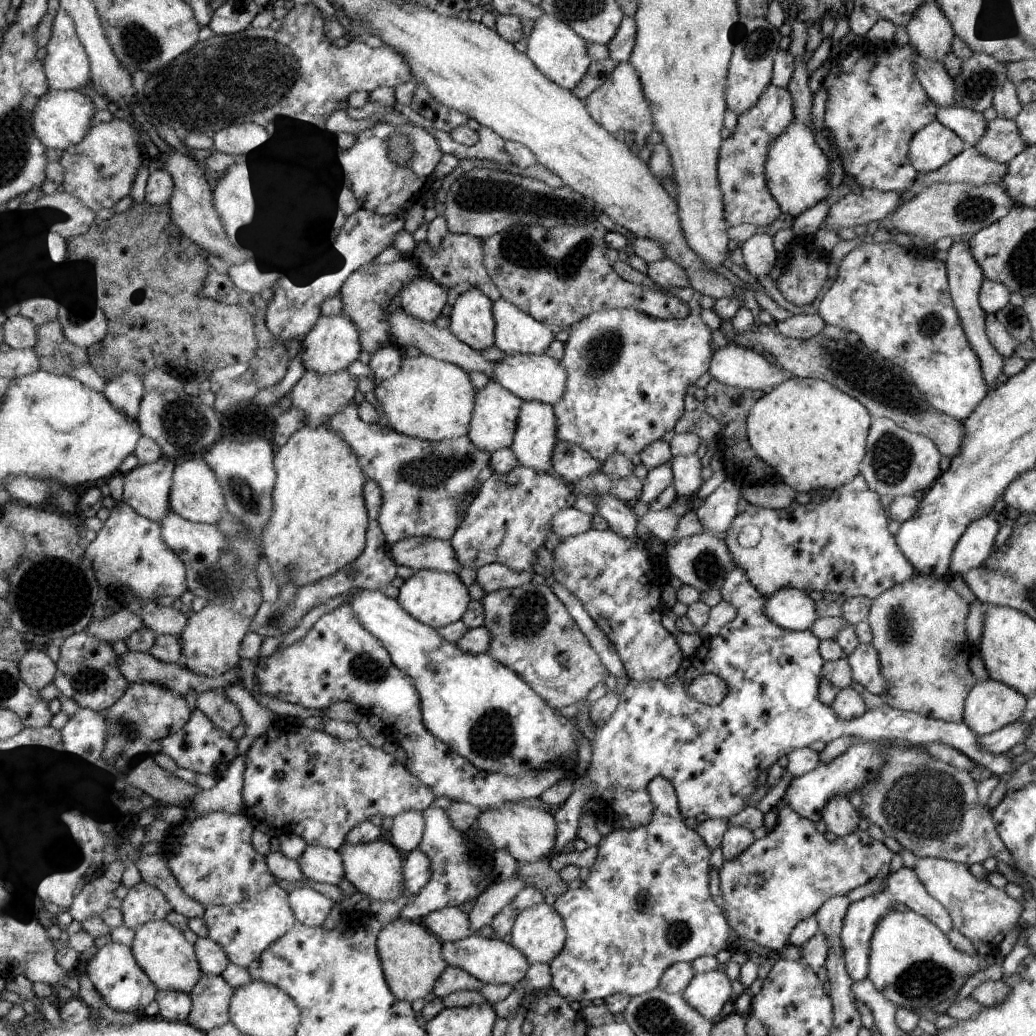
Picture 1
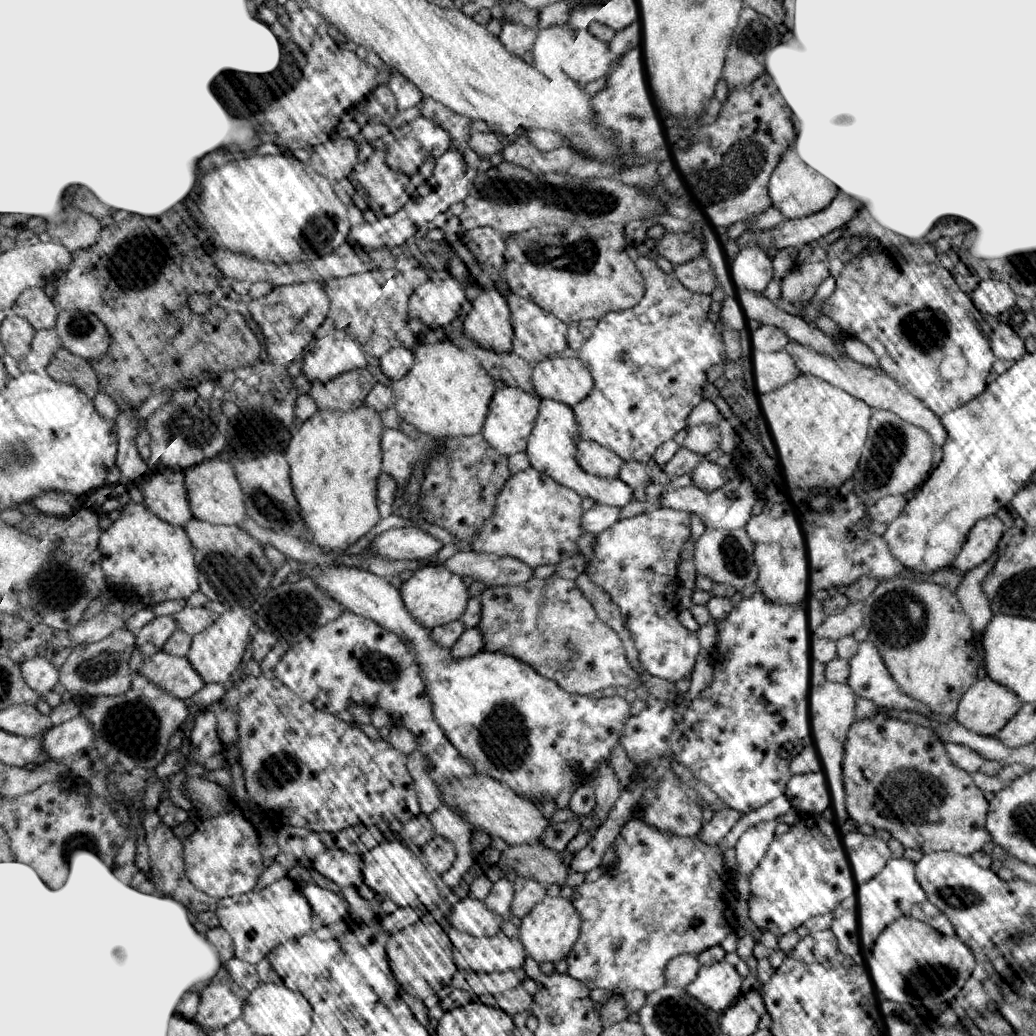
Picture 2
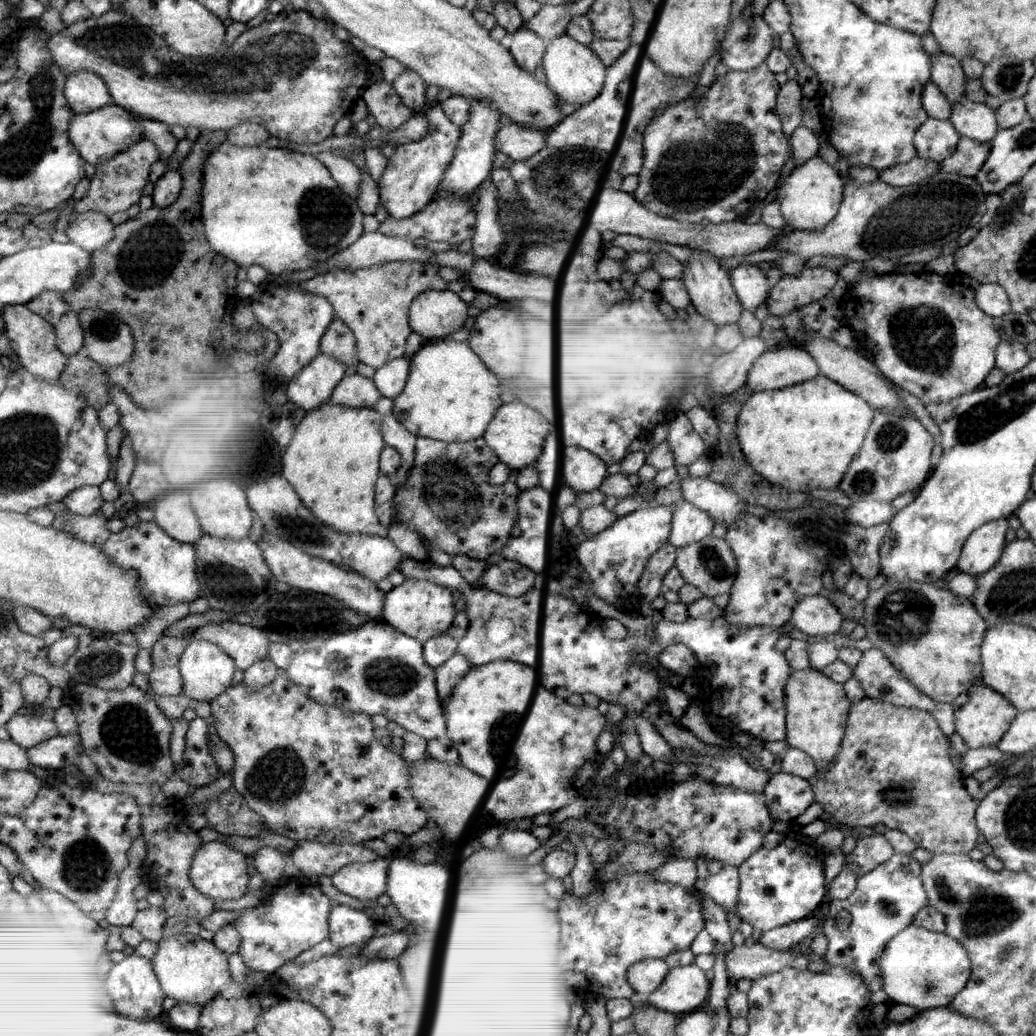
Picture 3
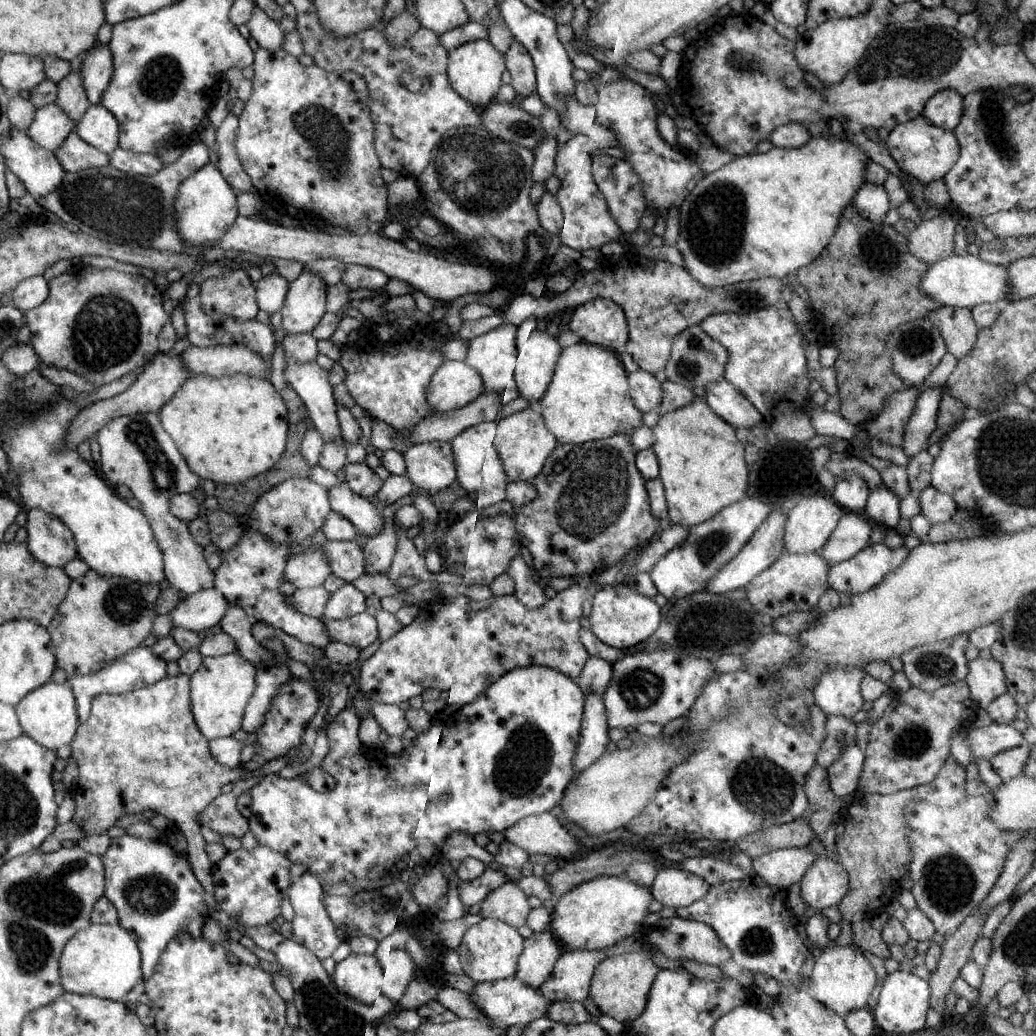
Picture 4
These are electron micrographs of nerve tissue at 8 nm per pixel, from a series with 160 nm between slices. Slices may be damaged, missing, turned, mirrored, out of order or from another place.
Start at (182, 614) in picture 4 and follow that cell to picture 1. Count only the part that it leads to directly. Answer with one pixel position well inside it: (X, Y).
(790, 608)

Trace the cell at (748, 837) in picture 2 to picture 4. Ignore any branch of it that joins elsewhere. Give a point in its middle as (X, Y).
(311, 927)

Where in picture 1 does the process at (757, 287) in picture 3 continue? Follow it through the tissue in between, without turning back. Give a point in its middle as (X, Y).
(759, 254)

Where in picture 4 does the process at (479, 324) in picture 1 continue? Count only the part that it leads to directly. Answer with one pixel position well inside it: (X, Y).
(532, 357)

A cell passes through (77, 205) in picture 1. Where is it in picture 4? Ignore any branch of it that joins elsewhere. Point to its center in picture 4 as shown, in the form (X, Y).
(933, 240)

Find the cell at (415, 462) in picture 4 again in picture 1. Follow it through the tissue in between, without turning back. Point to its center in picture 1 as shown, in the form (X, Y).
(571, 463)

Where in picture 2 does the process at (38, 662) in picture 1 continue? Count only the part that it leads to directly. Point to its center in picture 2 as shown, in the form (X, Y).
(40, 673)

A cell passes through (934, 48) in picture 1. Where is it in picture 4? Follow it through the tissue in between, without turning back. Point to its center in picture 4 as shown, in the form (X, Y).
(71, 98)

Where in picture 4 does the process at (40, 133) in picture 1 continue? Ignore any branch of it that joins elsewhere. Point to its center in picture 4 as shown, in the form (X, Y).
(921, 152)

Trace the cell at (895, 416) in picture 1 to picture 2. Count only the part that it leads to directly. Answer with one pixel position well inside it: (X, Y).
(880, 391)

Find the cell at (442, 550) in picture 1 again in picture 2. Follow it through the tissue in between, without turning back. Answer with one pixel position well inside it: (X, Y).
(404, 544)

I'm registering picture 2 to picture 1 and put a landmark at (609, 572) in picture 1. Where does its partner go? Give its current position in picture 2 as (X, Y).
(620, 565)

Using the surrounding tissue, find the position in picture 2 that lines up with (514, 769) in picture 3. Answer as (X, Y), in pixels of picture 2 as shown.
(539, 766)

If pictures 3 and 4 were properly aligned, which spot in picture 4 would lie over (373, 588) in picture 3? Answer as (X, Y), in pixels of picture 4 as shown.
(664, 596)

